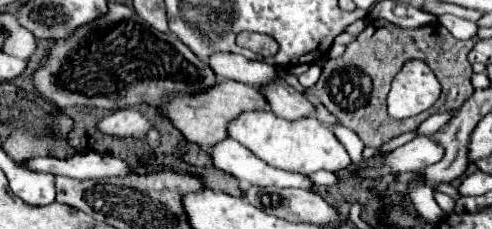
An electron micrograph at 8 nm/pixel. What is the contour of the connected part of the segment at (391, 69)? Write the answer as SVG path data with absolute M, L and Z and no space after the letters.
M376 19L366 25L366 29L346 47L344 55L338 59L328 59L322 65L322 75L308 93L324 103L324 107L348 129L352 129L366 147L380 147L388 139L414 131L424 119L390 119L386 111L386 97L390 91L390 83L400 67L408 59L422 59L426 61L436 77L440 79L442 87L448 87L448 111L458 109L472 93L474 87L470 83L472 65L468 63L468 53L474 47L474 39L458 41L448 33L442 35L438 25L426 25L416 29L402 29L386 19Z

